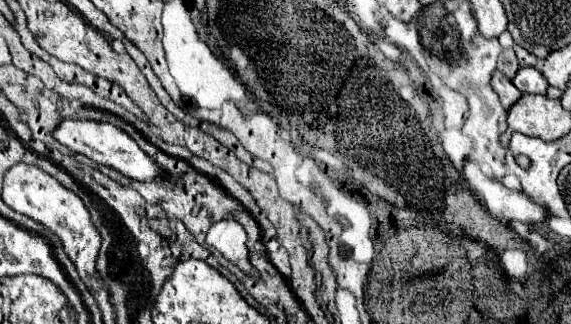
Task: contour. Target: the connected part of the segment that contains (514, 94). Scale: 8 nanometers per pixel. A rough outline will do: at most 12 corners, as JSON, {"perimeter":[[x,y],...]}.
{"perimeter":[[493,74],[491,84],[507,110],[521,98],[507,76]]}

